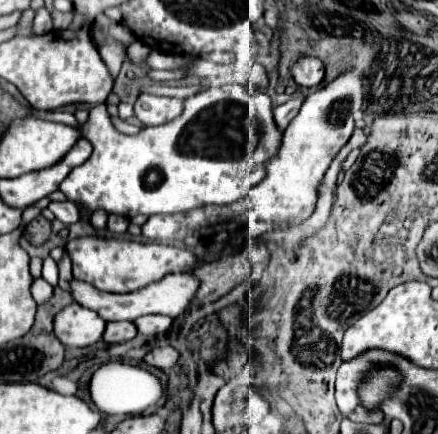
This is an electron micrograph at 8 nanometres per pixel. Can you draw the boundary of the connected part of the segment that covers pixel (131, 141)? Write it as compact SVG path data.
M223 85L223 87L207 87L203 91L199 91L197 95L191 95L183 101L183 111L181 115L177 115L173 121L167 121L163 125L157 125L157 127L143 127L137 135L123 135L119 133L113 123L109 121L109 113L107 113L107 107L105 105L95 105L89 109L89 121L83 125L83 137L93 145L93 153L91 157L75 167L61 183L61 191L67 195L69 201L73 203L83 203L87 213L91 215L95 209L105 209L107 213L115 213L115 215L123 215L127 219L143 213L143 215L155 215L155 213L179 213L179 211L189 211L189 209L195 209L195 207L201 207L201 205L209 205L209 203L215 203L215 205L227 205L227 203L233 203L241 197L247 195L247 191L251 187L255 187L257 183L261 183L267 175L265 171L265 163L277 155L279 151L279 145L281 145L281 137L283 137L283 131L277 129L275 125L275 119L273 119L273 107L271 107L271 97L257 91L257 89L251 89L251 87L243 87L243 85Z

